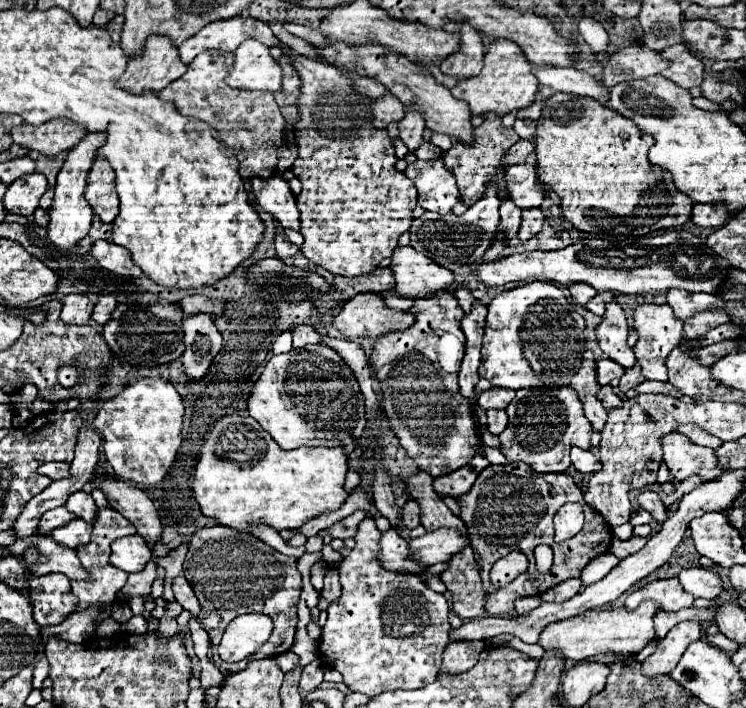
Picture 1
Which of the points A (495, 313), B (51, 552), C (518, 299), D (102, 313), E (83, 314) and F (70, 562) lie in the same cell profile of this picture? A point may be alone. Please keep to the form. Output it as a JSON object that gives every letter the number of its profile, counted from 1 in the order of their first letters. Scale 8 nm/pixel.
{"A":1,"B":2,"C":1,"D":3,"E":4,"F":2}

